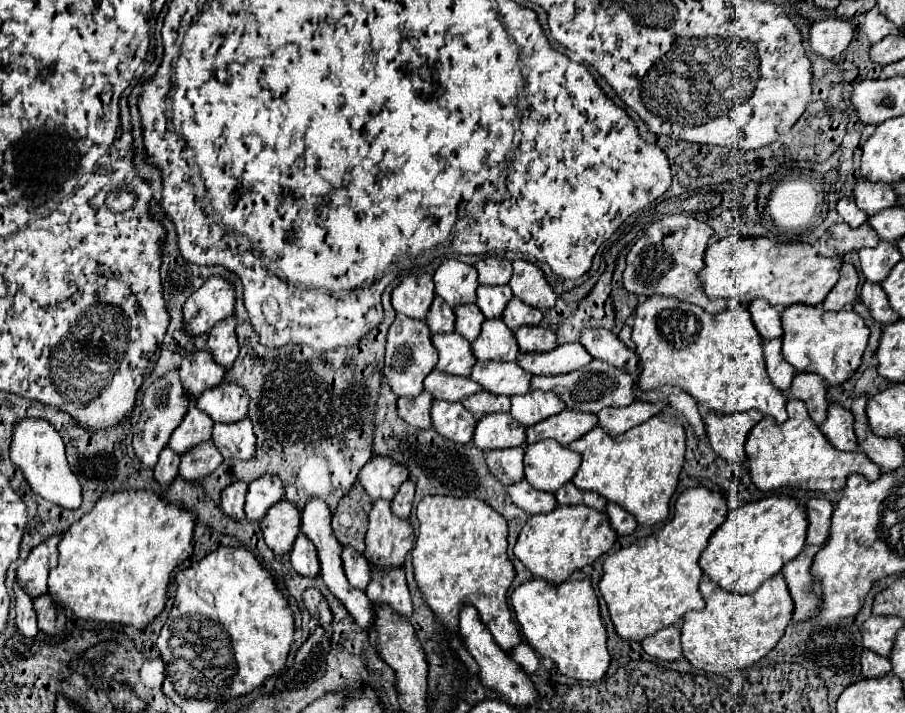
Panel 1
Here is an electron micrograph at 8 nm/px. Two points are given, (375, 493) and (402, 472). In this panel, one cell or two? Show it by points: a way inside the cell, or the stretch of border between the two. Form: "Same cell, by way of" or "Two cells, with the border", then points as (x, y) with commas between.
Same cell, by way of (375, 487)

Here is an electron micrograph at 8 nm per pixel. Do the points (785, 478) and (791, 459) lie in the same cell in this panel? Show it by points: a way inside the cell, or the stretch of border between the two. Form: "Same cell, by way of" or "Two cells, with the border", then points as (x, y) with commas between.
Same cell, by way of (786, 467)

